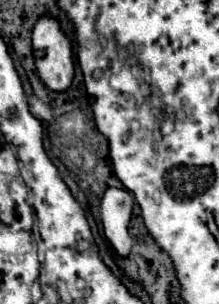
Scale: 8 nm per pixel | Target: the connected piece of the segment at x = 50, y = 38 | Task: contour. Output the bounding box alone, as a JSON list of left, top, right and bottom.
[32,19,74,93]

